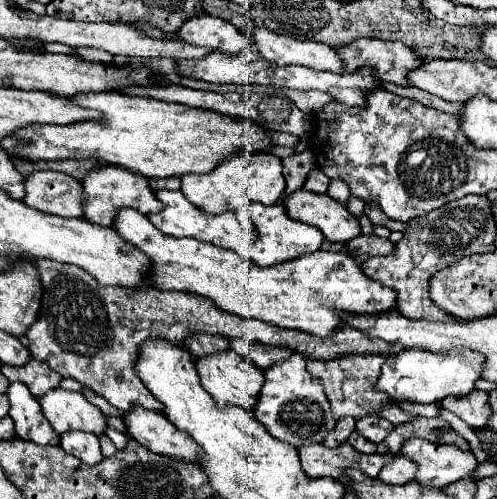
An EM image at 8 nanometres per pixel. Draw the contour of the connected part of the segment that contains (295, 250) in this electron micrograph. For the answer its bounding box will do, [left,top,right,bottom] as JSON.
[237,202,323,266]

